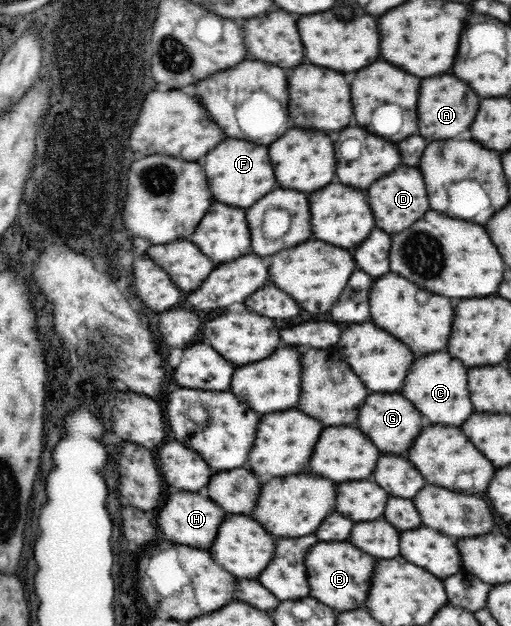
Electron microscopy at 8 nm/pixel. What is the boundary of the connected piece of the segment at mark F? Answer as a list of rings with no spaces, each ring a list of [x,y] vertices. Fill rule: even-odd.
[[[225,138],[201,159],[201,168],[213,199],[225,205],[241,208],[251,207],[257,199],[277,187],[273,165],[267,157],[265,145],[255,145],[253,141]]]

